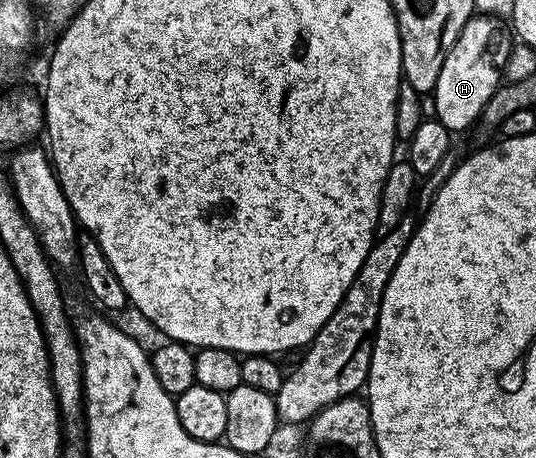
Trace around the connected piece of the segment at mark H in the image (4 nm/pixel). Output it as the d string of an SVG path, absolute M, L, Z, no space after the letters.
M475 16L464 24L456 44L448 52L444 60L444 68L440 68L440 80L436 80L436 88L432 92L434 110L437 121L443 122L451 132L466 130L475 121L481 119L482 109L488 104L500 85L500 62L494 59L494 37L498 30L495 23L486 16Z

